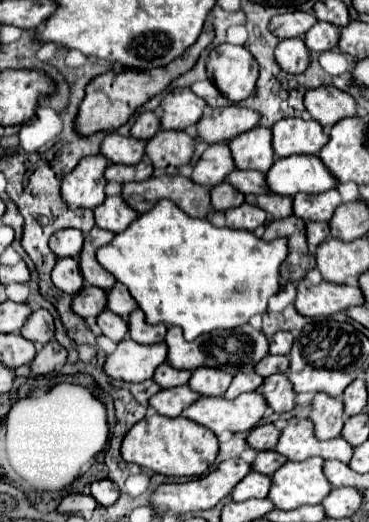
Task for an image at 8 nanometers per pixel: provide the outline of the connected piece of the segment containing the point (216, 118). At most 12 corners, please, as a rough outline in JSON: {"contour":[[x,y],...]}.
{"contour":[[237,105],[197,121],[197,137],[225,143],[253,129],[259,115]]}

